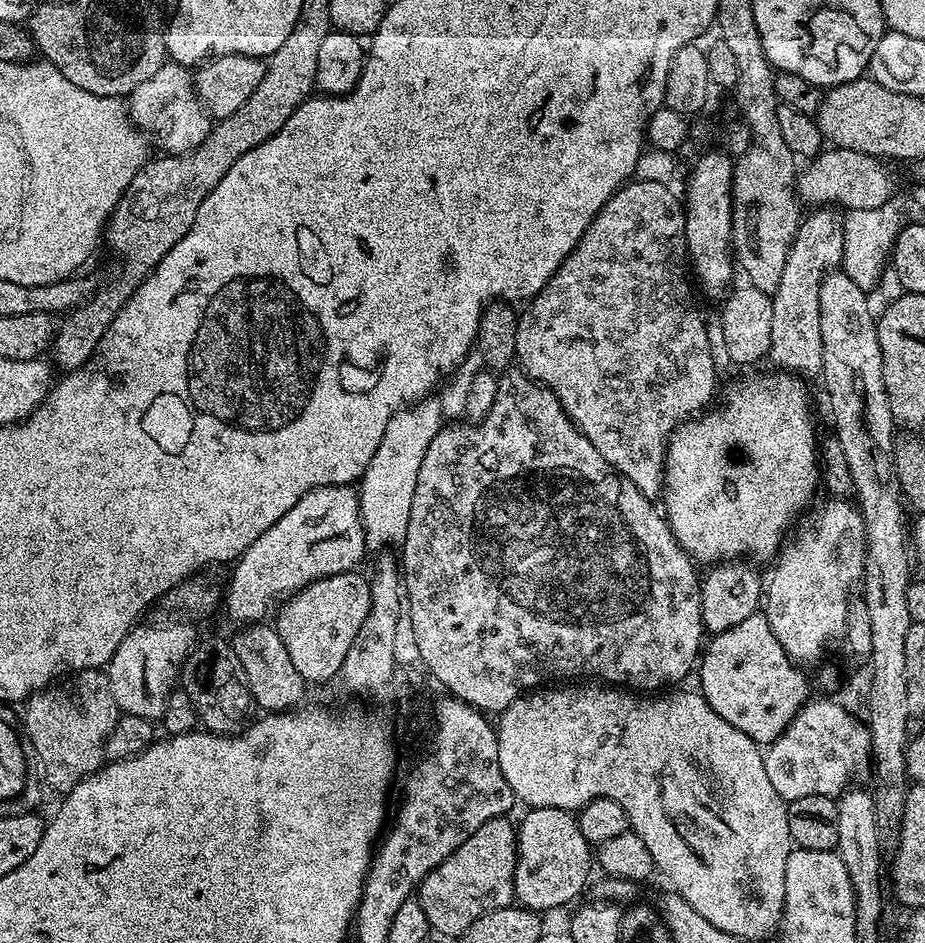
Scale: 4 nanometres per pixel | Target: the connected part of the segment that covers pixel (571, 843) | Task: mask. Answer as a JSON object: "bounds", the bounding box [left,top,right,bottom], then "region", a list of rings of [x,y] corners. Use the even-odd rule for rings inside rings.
{"bounds":[514,808,594,914],"region":[[[528,808],[524,821],[519,821],[516,834],[516,869],[514,870],[514,890],[516,900],[523,907],[545,914],[551,908],[568,904],[588,884],[588,871],[594,868],[594,852],[582,838],[579,819],[573,813],[561,808]]]}

